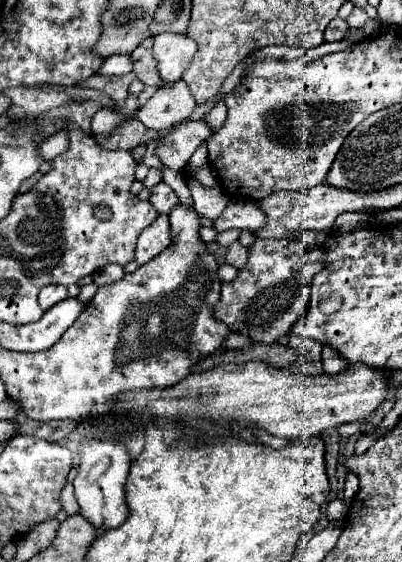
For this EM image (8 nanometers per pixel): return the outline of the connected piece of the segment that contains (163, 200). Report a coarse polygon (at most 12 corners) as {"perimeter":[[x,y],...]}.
{"perimeter":[[164,181],[152,187],[150,203],[158,213],[170,213],[178,203]]}

